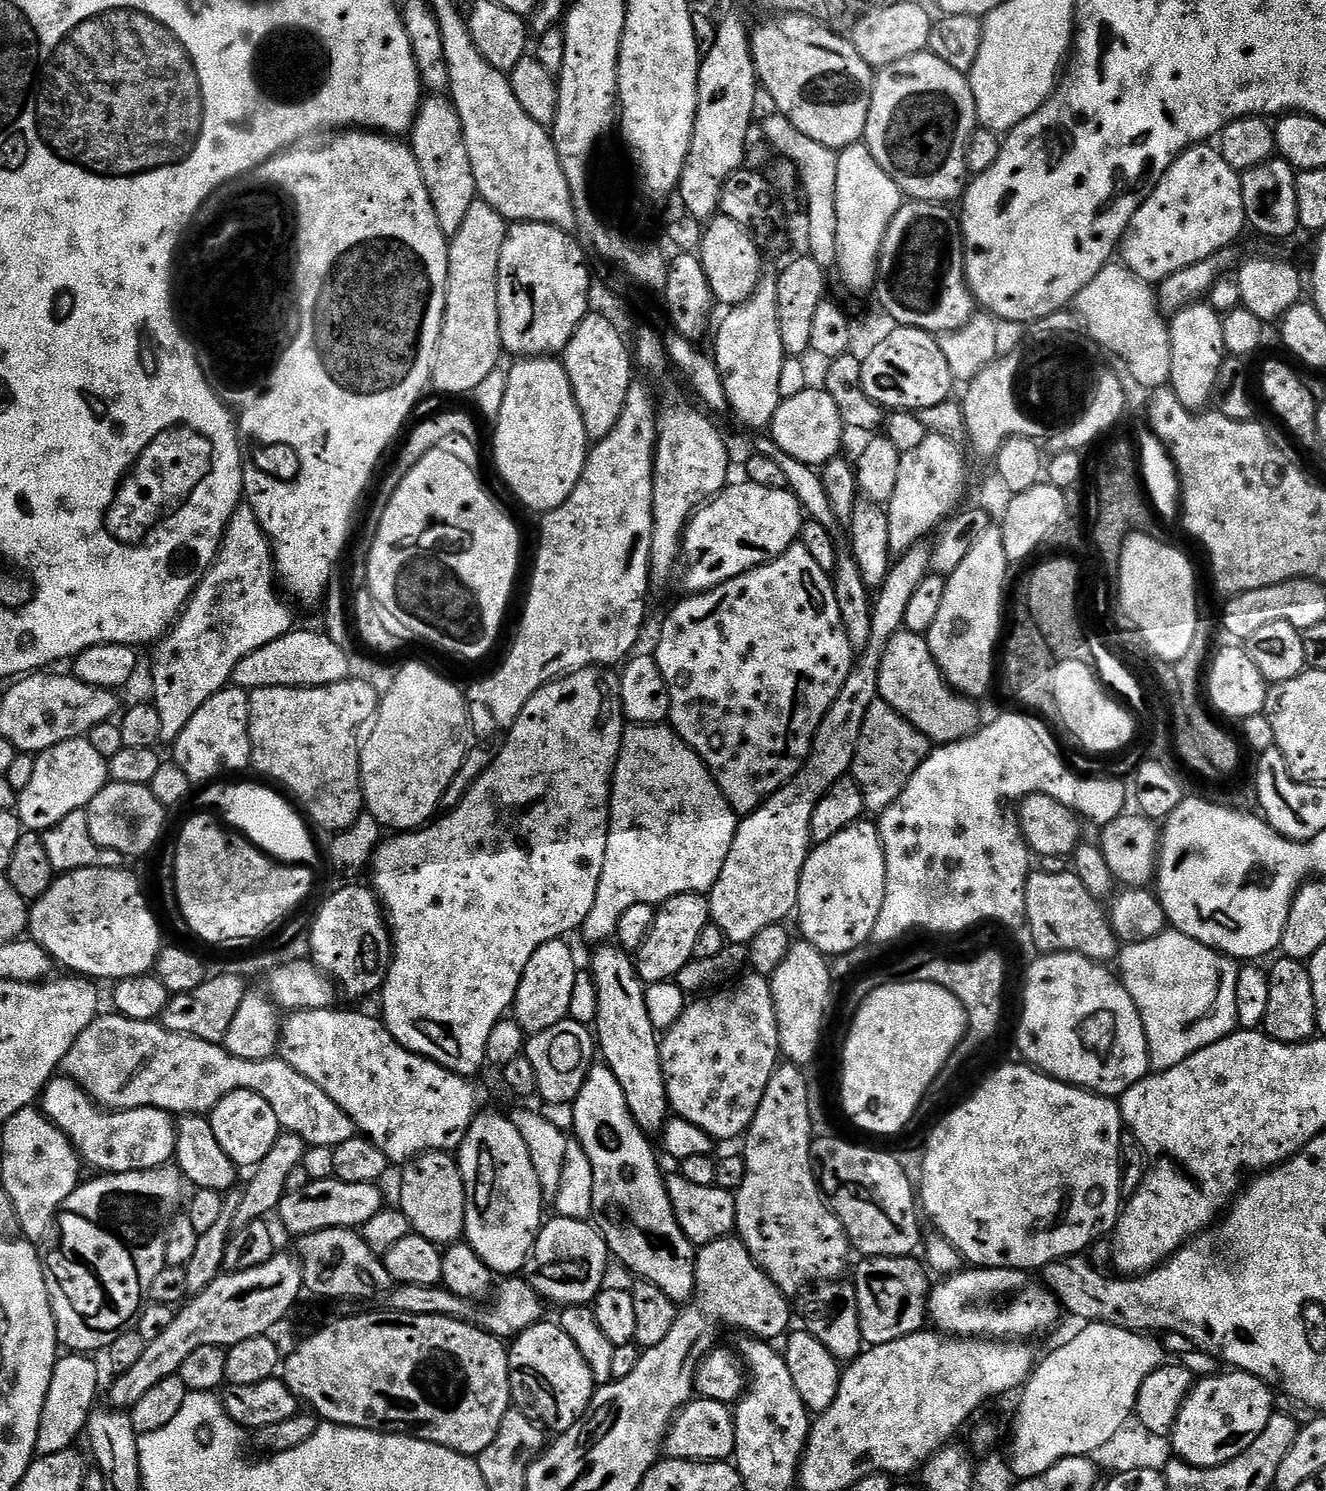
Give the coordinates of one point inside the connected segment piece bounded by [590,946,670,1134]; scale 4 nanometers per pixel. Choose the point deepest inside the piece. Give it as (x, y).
(629, 1042)

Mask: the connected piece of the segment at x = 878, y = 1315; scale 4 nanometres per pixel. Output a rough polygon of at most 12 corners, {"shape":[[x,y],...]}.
{"shape":[[878,1256],[856,1270],[865,1345],[929,1319],[921,1261]]}

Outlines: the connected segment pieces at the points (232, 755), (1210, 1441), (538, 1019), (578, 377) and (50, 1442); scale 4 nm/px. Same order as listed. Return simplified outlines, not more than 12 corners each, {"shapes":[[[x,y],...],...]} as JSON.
{"shapes":[[[209,702],[172,744],[193,785],[250,764],[248,730]],[[1203,1377],[1170,1439],[1192,1468],[1217,1468],[1256,1441],[1260,1377]],[[558,939],[522,974],[514,1019],[553,1031],[572,1008],[576,960]],[[589,314],[562,353],[584,431],[610,434],[626,383],[609,321]],[[57,1359],[36,1439],[58,1456],[88,1427],[95,1359]]]}

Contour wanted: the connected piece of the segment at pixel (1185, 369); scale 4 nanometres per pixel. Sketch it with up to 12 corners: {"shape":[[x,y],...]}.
{"shape":[[1207,302],[1167,325],[1170,387],[1182,406],[1208,404],[1226,359]]}

